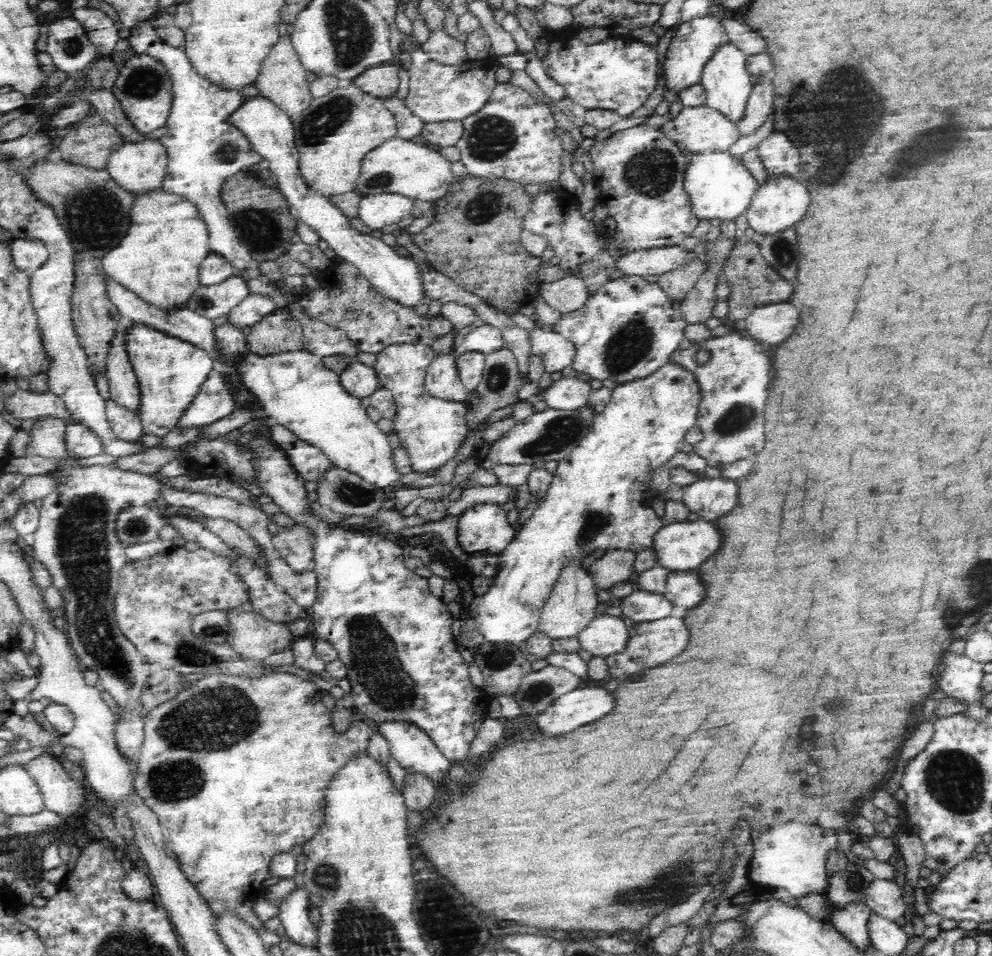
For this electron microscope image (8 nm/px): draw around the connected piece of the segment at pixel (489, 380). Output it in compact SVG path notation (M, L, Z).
M504 346L485 355L483 378L477 389L480 402L471 407L465 416L472 428L484 423L493 411L518 403L518 391L523 387L513 350Z

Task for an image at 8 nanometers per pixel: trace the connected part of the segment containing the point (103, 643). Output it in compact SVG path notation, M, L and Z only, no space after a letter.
M58 462L58 468L48 470L45 476L55 478L55 485L48 491L48 494L41 498L39 526L33 534L35 560L44 564L46 572L50 574L51 585L58 588L63 596L62 606L66 608L64 631L76 659L83 667L96 672L99 678L98 687L106 690L116 702L116 718L113 718L115 748L121 754L121 758L127 760L129 766L137 766L143 745L144 701L142 701L142 692L147 686L148 678L152 676L152 669L151 663L137 650L136 645L124 636L115 617L113 606L117 593L117 574L128 560L113 526L116 514L120 510L134 506L149 506L153 500L162 497L162 490L168 484L162 478L156 478L154 474L124 470L114 465L104 466L104 464L60 466Z

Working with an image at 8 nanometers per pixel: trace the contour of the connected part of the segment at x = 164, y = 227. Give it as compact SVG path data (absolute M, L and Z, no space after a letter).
M162 188L144 191L133 196L129 222L124 238L121 238L120 242L101 259L104 272L114 281L124 285L126 289L158 307L164 307L164 309L185 307L188 297L192 296L192 293L200 286L198 273L201 262L211 252L210 231L198 205L190 201L186 195L172 193Z

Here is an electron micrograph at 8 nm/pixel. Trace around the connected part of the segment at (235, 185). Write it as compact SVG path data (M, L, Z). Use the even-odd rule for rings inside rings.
M263 159L236 172L224 182L221 191L237 237L257 261L274 260L288 253L290 246L298 239L298 217L290 211L290 204L270 170L270 161Z

